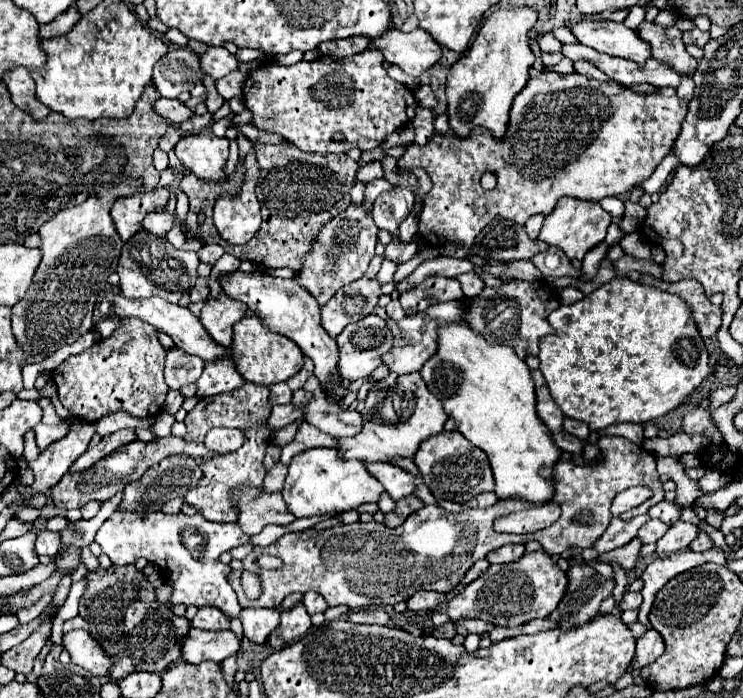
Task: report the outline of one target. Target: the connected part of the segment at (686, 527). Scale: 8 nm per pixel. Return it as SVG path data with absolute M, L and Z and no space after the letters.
M677 521L675 525L669 527L669 531L657 541L657 555L659 557L669 557L677 551L689 549L689 543L697 539L697 527L693 523Z

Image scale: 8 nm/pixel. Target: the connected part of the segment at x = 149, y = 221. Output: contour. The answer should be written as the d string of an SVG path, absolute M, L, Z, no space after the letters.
M175 193L167 201L167 213L149 213L143 221L145 231L153 231L157 237L165 237L167 231L173 227L173 213L175 213Z

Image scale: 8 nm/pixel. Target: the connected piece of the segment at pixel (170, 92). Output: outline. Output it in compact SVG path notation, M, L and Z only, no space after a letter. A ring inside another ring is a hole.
M181 47L181 49L173 49L169 53L165 53L153 69L153 85L157 87L161 97L177 97L183 91L191 91L195 87L197 81L203 81L203 71L201 71L201 61L199 55Z

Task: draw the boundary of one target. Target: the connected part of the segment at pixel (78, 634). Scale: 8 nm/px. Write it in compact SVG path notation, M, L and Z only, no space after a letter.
M75 629L63 635L63 647L71 655L71 663L91 671L97 677L107 679L107 671L113 665L113 661L103 653L99 643L83 629Z

